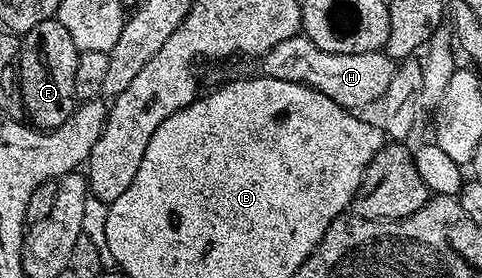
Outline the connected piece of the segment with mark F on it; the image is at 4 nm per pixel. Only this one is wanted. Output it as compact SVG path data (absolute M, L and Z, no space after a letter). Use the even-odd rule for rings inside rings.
M58 19L37 23L37 27L22 34L19 42L19 90L23 96L23 112L28 118L31 116L30 124L34 128L58 131L70 122L77 108L73 75L77 72L80 52Z

